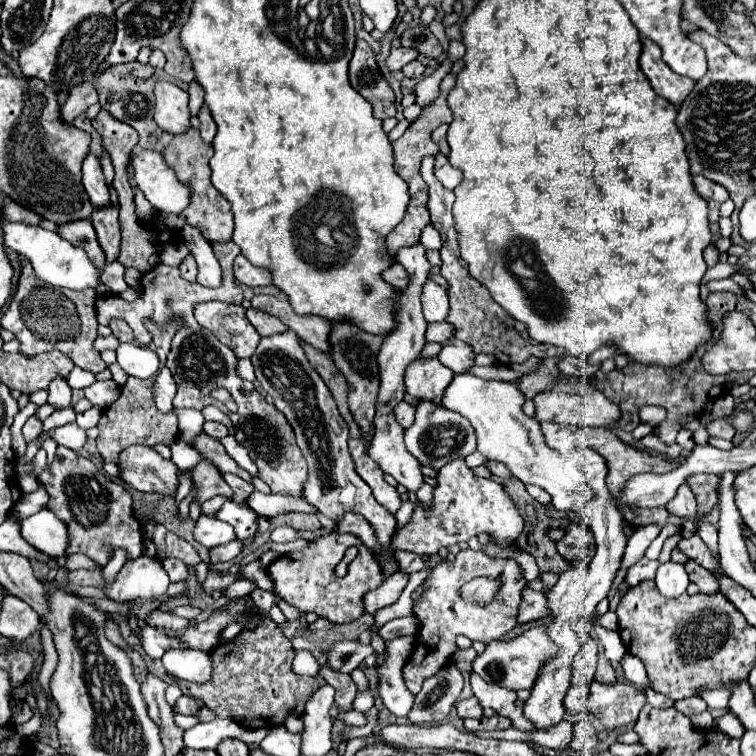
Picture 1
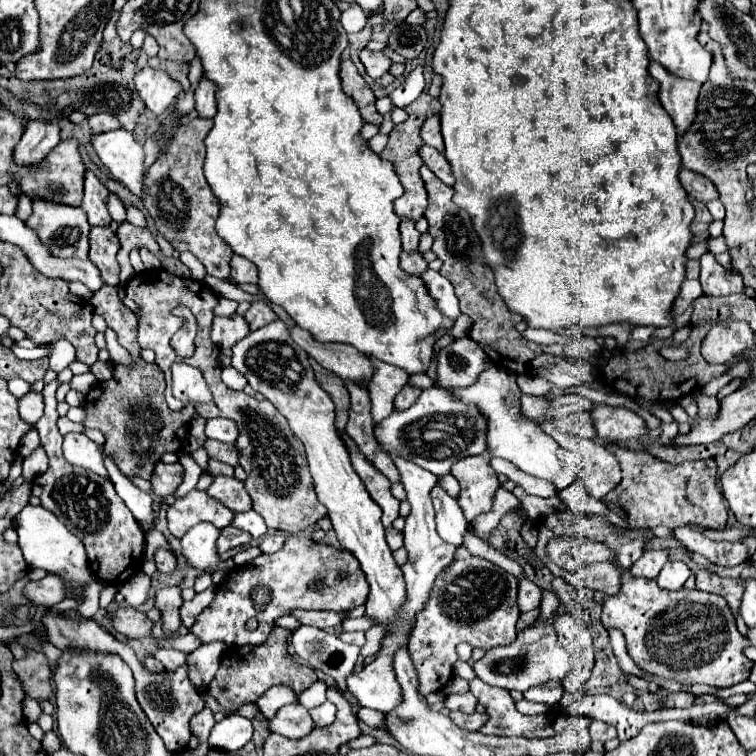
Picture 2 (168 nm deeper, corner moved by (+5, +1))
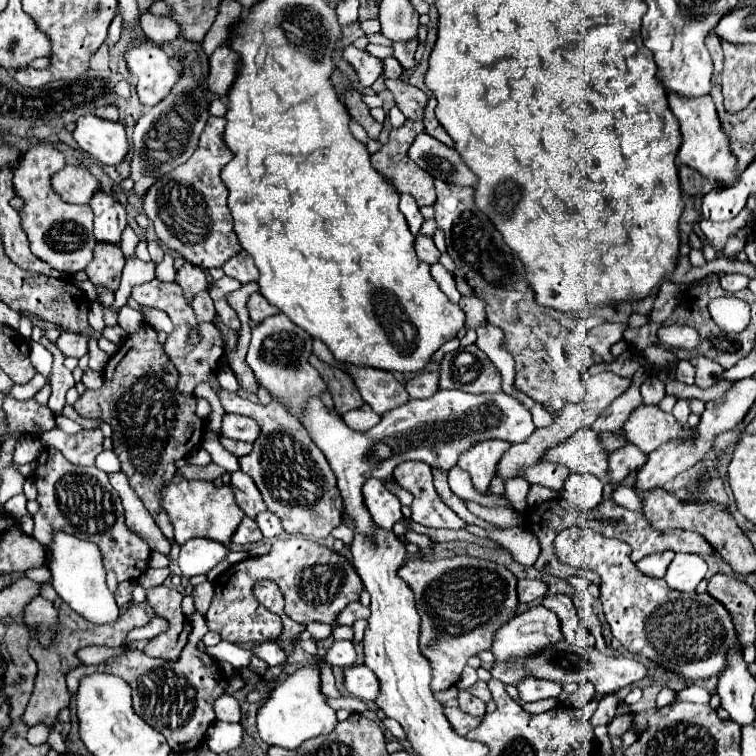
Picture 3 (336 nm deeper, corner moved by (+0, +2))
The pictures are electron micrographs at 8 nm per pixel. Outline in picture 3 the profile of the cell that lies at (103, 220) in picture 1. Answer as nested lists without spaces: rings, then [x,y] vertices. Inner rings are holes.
[[[96,243],[94,259],[86,267],[86,275],[94,285],[102,285],[106,289],[116,291],[120,285],[124,269],[124,257],[118,245],[110,243]]]

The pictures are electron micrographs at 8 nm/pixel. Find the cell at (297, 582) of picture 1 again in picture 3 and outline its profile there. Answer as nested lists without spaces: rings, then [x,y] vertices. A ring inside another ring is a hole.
[[[292,535],[290,539],[276,539],[266,555],[248,557],[236,565],[232,565],[224,575],[214,581],[214,599],[206,615],[206,623],[210,631],[222,635],[224,641],[236,643],[264,643],[270,637],[278,637],[282,629],[282,619],[270,613],[260,601],[254,597],[254,585],[260,579],[272,579],[286,601],[284,613],[294,619],[296,623],[308,625],[312,621],[320,621],[330,625],[332,629],[338,627],[336,619],[340,611],[360,599],[364,589],[362,579],[358,577],[356,569],[348,563],[346,557],[338,555],[336,551],[322,547],[310,539]]]

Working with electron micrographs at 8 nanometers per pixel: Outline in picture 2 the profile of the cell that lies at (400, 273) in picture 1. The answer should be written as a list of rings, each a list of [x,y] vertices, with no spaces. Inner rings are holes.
[[[419,252],[415,254],[401,254],[401,268],[405,274],[421,276],[427,270],[427,262],[421,258]]]

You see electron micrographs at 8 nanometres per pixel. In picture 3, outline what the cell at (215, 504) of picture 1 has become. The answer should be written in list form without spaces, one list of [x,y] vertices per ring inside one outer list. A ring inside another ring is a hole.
[[[176,473],[172,481],[164,489],[160,489],[160,495],[162,507],[166,509],[170,523],[174,527],[174,537],[178,545],[184,545],[192,537],[206,537],[228,545],[232,533],[236,531],[244,517],[244,511],[236,505],[230,485],[214,487],[214,483],[210,481],[188,481]]]

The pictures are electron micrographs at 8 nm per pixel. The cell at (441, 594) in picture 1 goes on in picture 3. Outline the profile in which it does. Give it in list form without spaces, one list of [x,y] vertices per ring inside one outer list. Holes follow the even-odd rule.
[[[466,555],[438,561],[414,559],[400,567],[398,577],[410,585],[416,597],[422,619],[420,651],[432,667],[432,691],[452,687],[460,679],[466,659],[490,649],[494,631],[516,615],[516,577],[504,565]]]

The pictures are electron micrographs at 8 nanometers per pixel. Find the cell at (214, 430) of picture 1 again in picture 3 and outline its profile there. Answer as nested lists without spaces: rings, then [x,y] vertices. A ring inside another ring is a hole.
[[[226,413],[224,421],[222,421],[222,435],[230,437],[230,439],[236,439],[236,441],[254,443],[256,437],[260,435],[260,429],[258,429],[254,419],[248,419],[244,415]]]

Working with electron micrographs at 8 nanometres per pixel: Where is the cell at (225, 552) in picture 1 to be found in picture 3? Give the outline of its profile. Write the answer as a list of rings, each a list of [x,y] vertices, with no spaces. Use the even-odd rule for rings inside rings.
[[[244,517],[242,523],[238,525],[234,537],[232,537],[232,543],[234,545],[246,545],[246,543],[256,543],[256,541],[262,541],[262,533],[260,533],[260,527],[256,525],[254,519],[250,517]]]

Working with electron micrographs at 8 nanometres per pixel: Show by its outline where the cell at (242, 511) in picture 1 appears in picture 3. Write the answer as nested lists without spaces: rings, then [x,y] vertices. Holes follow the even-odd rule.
[[[270,511],[260,513],[256,517],[256,523],[262,529],[262,533],[264,533],[266,539],[272,539],[272,537],[278,537],[280,533],[284,533],[284,527],[280,525],[280,519],[274,513],[270,513]]]

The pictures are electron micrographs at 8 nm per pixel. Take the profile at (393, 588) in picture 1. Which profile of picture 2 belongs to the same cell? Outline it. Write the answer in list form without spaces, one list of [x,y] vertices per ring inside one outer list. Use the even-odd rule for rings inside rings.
[[[361,616],[361,618],[355,618],[355,620],[345,620],[343,622],[343,630],[367,630],[367,628],[371,628],[375,624],[375,620],[373,618],[365,618],[365,616]]]

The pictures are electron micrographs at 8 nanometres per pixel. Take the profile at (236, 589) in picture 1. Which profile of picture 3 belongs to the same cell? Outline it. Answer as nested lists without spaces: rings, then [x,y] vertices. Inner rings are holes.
[[[194,613],[190,619],[192,633],[188,645],[184,647],[178,661],[164,661],[158,657],[148,657],[144,651],[128,647],[126,655],[112,657],[98,665],[98,671],[112,671],[118,677],[124,677],[132,687],[132,705],[134,713],[142,717],[150,727],[160,731],[172,751],[186,753],[202,745],[206,729],[216,721],[214,701],[224,695],[228,681],[220,673],[216,659],[212,659],[198,643],[208,633],[206,621],[200,613]]]

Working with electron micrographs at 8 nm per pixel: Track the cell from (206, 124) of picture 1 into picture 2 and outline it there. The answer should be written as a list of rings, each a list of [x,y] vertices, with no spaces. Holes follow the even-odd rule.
[[[201,78],[199,88],[195,90],[195,110],[201,118],[213,118],[215,116],[215,86],[213,82]]]

